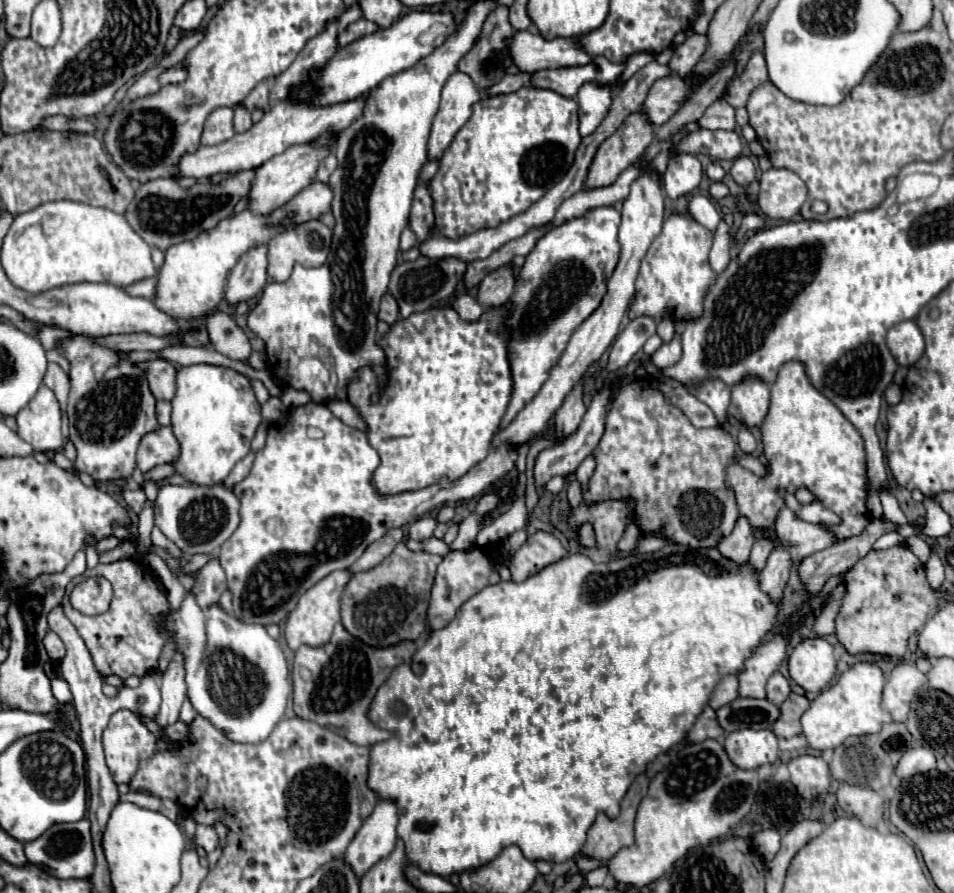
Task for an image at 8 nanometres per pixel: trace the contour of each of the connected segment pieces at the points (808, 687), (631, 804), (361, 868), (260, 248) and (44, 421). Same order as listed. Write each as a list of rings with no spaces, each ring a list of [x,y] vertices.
[[[804,639],[788,655],[788,671],[792,681],[796,681],[808,693],[820,693],[832,679],[836,669],[832,645],[822,639]]]
[[[642,773],[634,779],[628,793],[620,803],[620,815],[616,819],[608,819],[604,813],[598,813],[594,825],[588,829],[588,839],[580,851],[580,855],[590,855],[598,861],[612,859],[622,847],[632,845],[634,841],[634,817],[636,809],[648,791],[648,777]]]
[[[378,801],[344,853],[344,861],[348,861],[356,875],[364,875],[372,865],[392,853],[398,841],[396,825],[396,805],[392,801]]]
[[[256,245],[234,265],[226,287],[226,301],[230,305],[248,301],[262,291],[266,285],[266,251],[266,245]]]
[[[42,385],[34,399],[16,415],[18,433],[28,441],[34,451],[56,453],[62,449],[64,439],[60,433],[60,403],[56,395]]]

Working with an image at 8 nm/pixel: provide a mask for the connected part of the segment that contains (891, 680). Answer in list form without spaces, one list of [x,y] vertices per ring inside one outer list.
[[[898,663],[892,669],[884,685],[882,705],[884,709],[888,709],[888,713],[892,713],[894,721],[906,721],[910,701],[924,681],[926,681],[926,675],[920,673],[910,663]]]

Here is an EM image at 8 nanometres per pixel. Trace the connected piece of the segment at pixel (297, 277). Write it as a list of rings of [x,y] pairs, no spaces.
[[[494,1],[472,3],[464,25],[452,37],[448,37],[444,45],[436,47],[428,57],[420,59],[410,69],[384,79],[380,87],[370,91],[364,115],[356,119],[344,133],[340,133],[338,145],[334,149],[338,167],[328,181],[334,195],[330,211],[336,225],[332,229],[332,249],[326,263],[314,269],[294,265],[290,279],[284,283],[270,281],[264,287],[258,305],[248,313],[248,329],[266,343],[266,355],[270,363],[268,369],[270,373],[276,373],[282,387],[306,389],[314,403],[328,403],[330,399],[346,399],[348,379],[352,379],[362,365],[370,365],[380,381],[386,379],[386,357],[376,345],[378,303],[388,289],[390,273],[398,261],[400,233],[408,225],[412,193],[426,161],[426,143],[432,119],[438,111],[440,91],[446,79],[454,73],[458,61],[468,53],[468,49],[472,49],[486,15],[494,7]]]

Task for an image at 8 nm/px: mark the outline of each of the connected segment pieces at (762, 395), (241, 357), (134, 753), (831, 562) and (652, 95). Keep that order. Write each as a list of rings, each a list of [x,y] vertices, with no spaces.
[[[744,379],[732,387],[728,413],[746,427],[760,427],[770,407],[770,389],[760,379]]]
[[[214,311],[206,315],[206,329],[214,349],[230,359],[247,363],[252,353],[250,339],[244,329],[234,321],[232,315],[224,311]]]
[[[116,711],[110,717],[108,727],[102,733],[102,745],[104,745],[104,753],[106,753],[106,765],[114,777],[114,781],[120,783],[128,783],[132,779],[132,775],[138,769],[138,763],[142,759],[150,759],[156,753],[156,737],[140,723],[140,719],[136,717],[136,713],[132,711]]]
[[[872,519],[870,525],[862,531],[862,535],[850,537],[850,539],[846,539],[846,541],[840,541],[840,543],[836,543],[836,545],[832,545],[832,547],[826,547],[826,549],[822,549],[822,551],[816,551],[816,553],[804,557],[804,559],[800,561],[800,565],[798,565],[798,575],[800,575],[800,581],[802,581],[804,591],[806,591],[808,595],[818,595],[818,593],[824,589],[826,581],[828,581],[832,575],[842,575],[842,573],[846,573],[856,561],[860,561],[860,559],[872,549],[874,541],[876,541],[880,535],[888,533],[888,531],[892,531],[892,525],[890,525],[890,523],[882,523],[880,519]]]
[[[668,75],[652,85],[644,105],[640,107],[640,113],[644,113],[654,127],[660,127],[678,111],[688,93],[692,93],[692,89],[688,89],[686,79],[680,79],[678,75]]]

